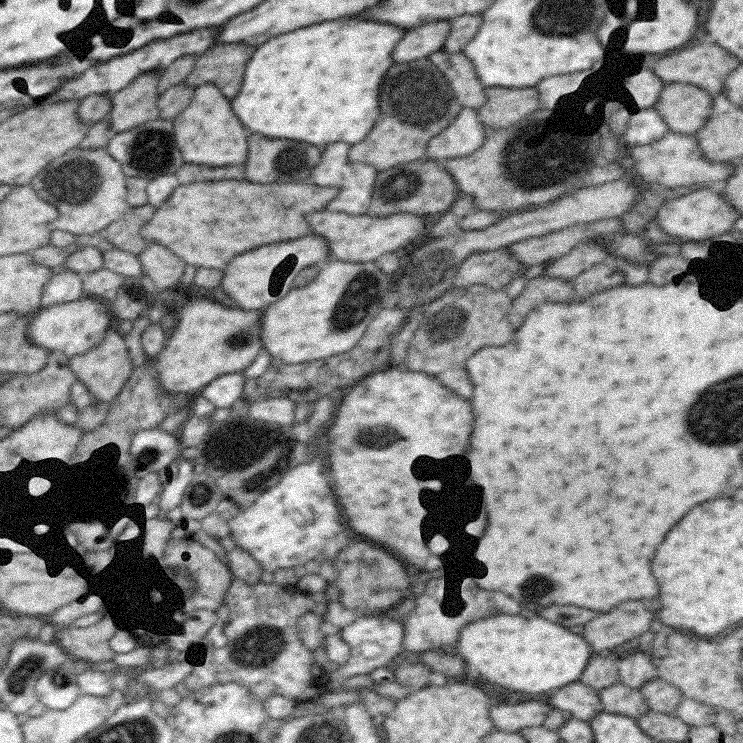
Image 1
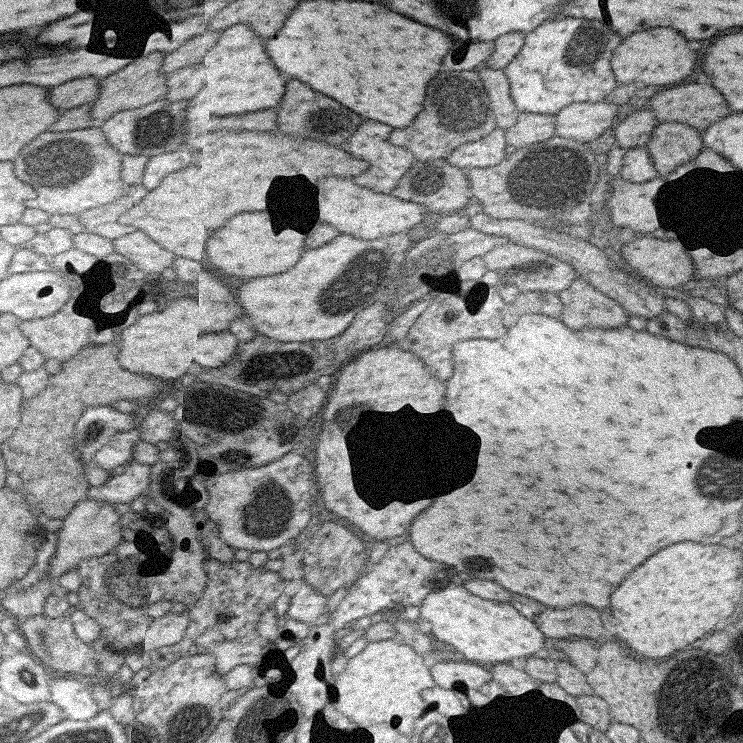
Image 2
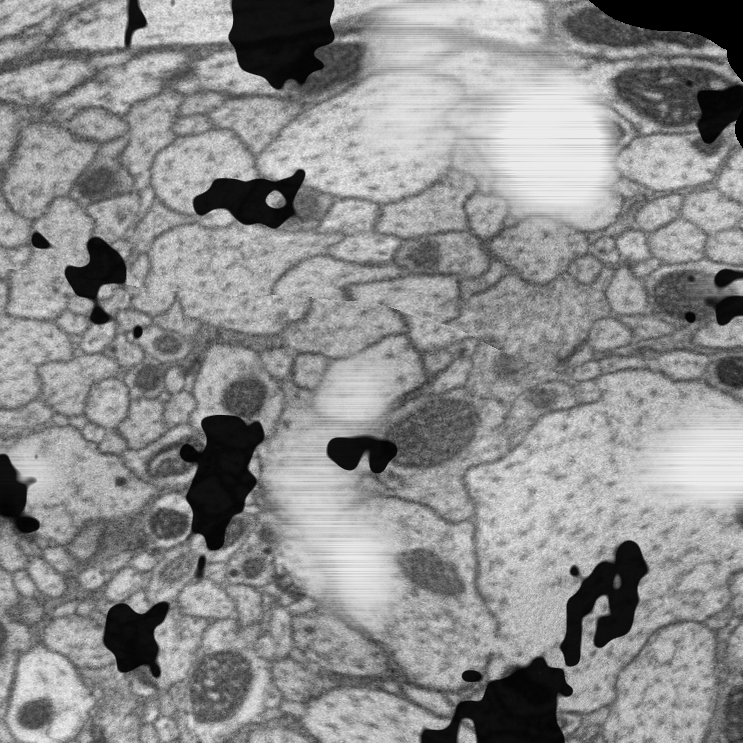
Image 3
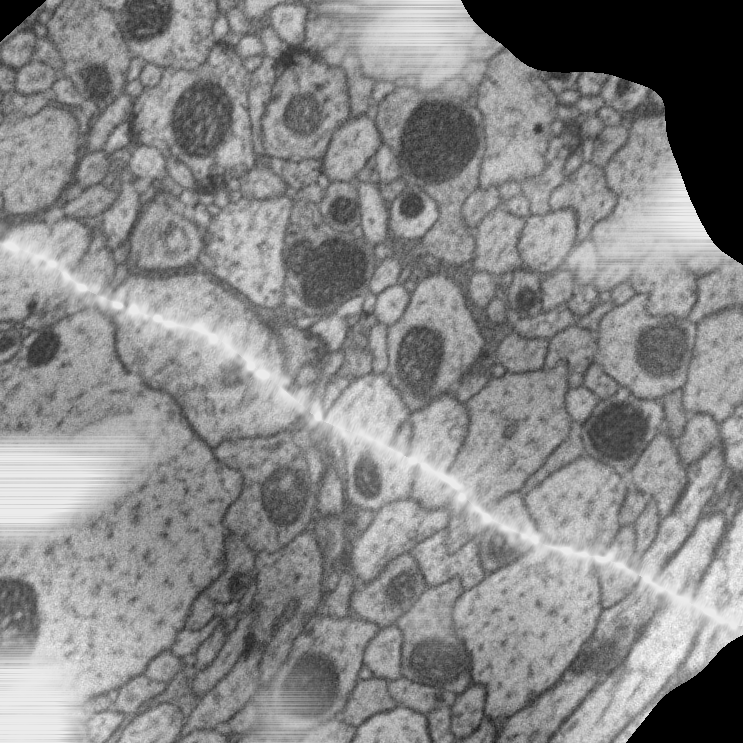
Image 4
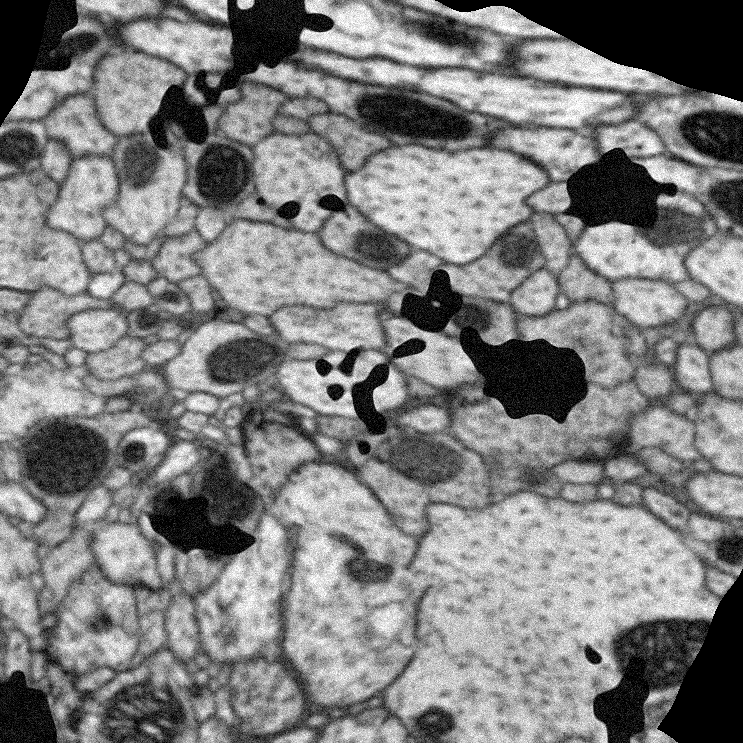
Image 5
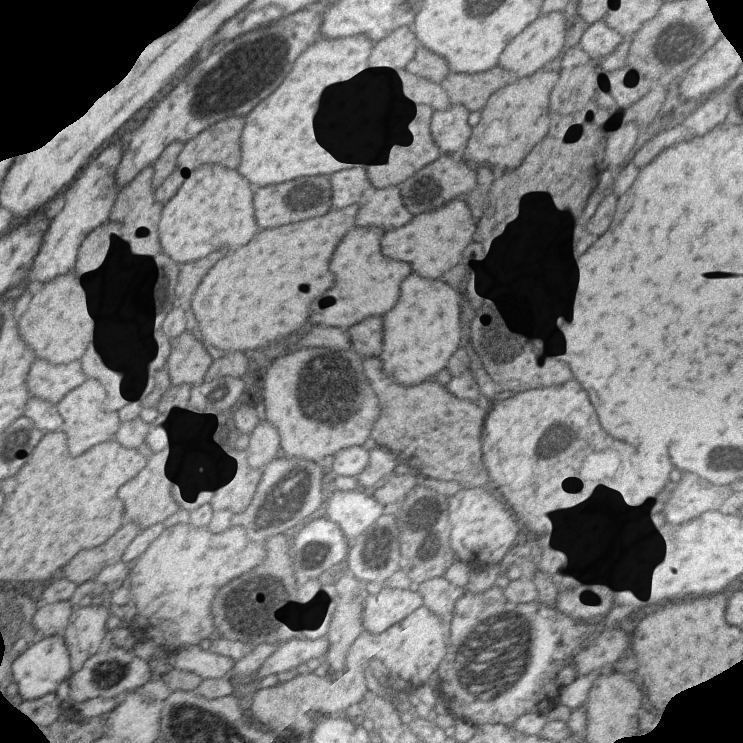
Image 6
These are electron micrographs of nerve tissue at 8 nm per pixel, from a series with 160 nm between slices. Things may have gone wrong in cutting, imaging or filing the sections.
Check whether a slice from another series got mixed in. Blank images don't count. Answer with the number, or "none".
none

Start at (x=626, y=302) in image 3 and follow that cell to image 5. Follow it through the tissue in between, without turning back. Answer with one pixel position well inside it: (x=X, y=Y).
(x=659, y=428)

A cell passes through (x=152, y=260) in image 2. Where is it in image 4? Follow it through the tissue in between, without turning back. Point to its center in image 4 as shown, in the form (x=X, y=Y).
(x=516, y=354)

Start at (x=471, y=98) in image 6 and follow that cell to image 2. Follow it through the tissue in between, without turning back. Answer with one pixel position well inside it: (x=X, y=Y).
(x=531, y=129)

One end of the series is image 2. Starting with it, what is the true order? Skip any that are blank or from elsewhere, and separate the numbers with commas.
2, 1, 4, 5, 6, 3

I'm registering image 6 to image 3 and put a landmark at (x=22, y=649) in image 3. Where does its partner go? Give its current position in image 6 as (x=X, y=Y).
(x=259, y=735)

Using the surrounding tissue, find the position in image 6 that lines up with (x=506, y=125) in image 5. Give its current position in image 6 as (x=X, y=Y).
(x=281, y=34)

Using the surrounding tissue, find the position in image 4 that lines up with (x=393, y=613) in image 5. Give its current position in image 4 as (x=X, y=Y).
(x=169, y=377)

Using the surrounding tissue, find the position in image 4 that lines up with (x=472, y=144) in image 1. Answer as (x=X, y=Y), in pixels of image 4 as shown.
(x=378, y=644)

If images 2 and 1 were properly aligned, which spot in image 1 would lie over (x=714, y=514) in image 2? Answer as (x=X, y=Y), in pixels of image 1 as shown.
(x=708, y=458)

